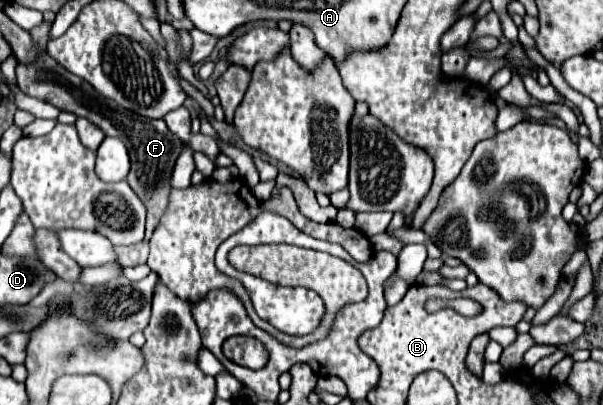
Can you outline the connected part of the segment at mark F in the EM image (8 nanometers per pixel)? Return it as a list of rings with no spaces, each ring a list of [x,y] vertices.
[[[45,20],[39,26],[35,26],[33,30],[29,30],[31,38],[39,46],[39,54],[37,54],[37,60],[33,60],[31,64],[21,64],[21,62],[17,64],[17,86],[27,96],[45,100],[59,110],[67,110],[67,112],[73,112],[75,116],[85,116],[85,118],[93,120],[93,124],[97,124],[105,132],[105,136],[117,136],[119,140],[125,140],[125,146],[129,148],[129,156],[131,156],[131,172],[127,176],[127,182],[133,188],[133,192],[137,192],[137,196],[141,196],[141,202],[147,208],[145,242],[149,242],[153,230],[157,228],[157,224],[161,222],[161,218],[167,210],[169,192],[173,190],[171,174],[173,174],[175,162],[177,162],[179,154],[183,152],[185,144],[181,138],[177,138],[173,132],[169,132],[169,128],[163,120],[143,118],[135,112],[125,110],[117,102],[101,96],[87,80],[71,74],[61,64],[57,64],[47,54],[49,32],[51,32],[51,22],[45,22]]]

